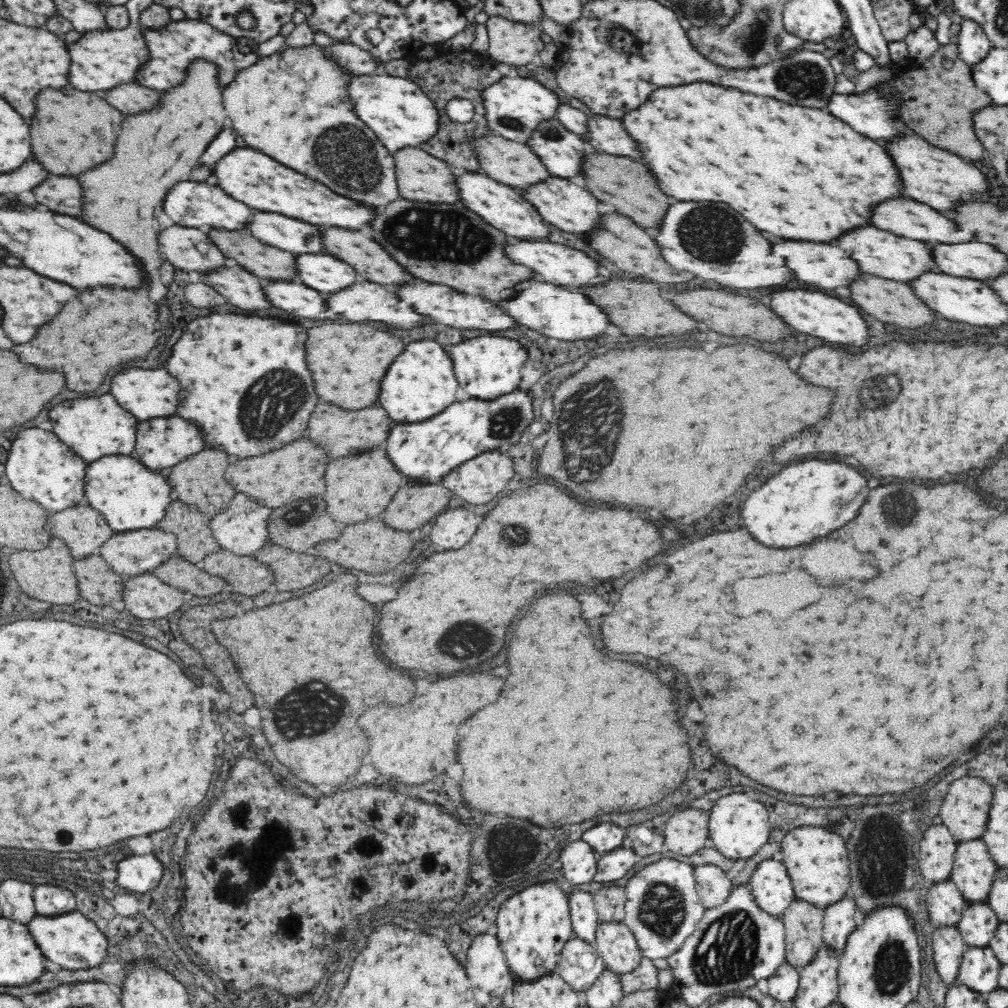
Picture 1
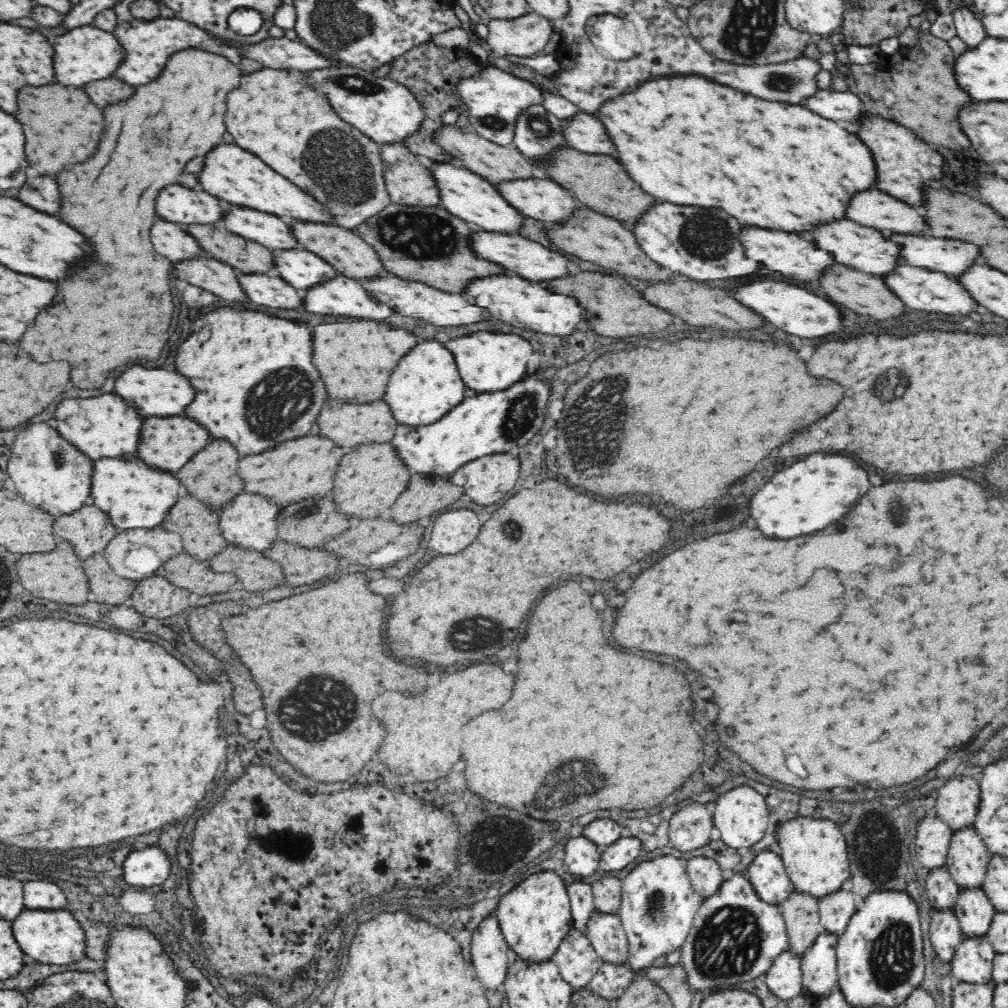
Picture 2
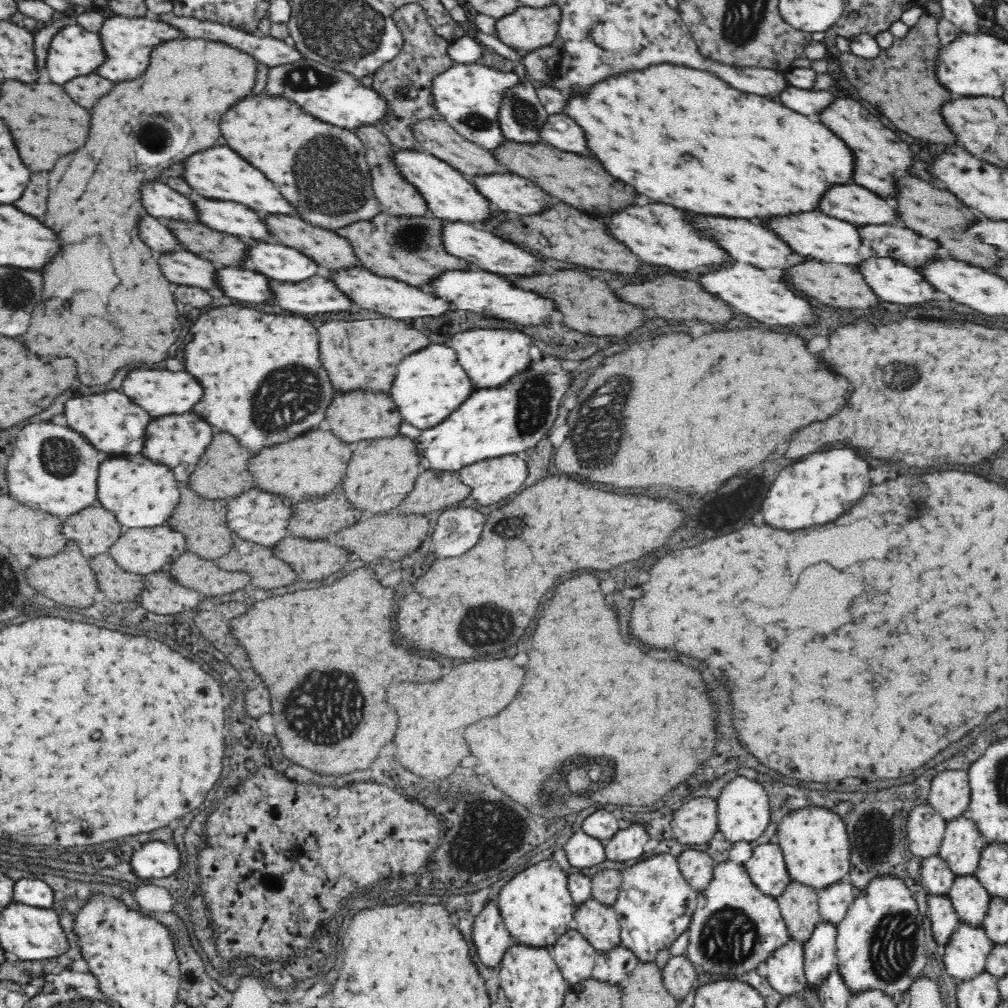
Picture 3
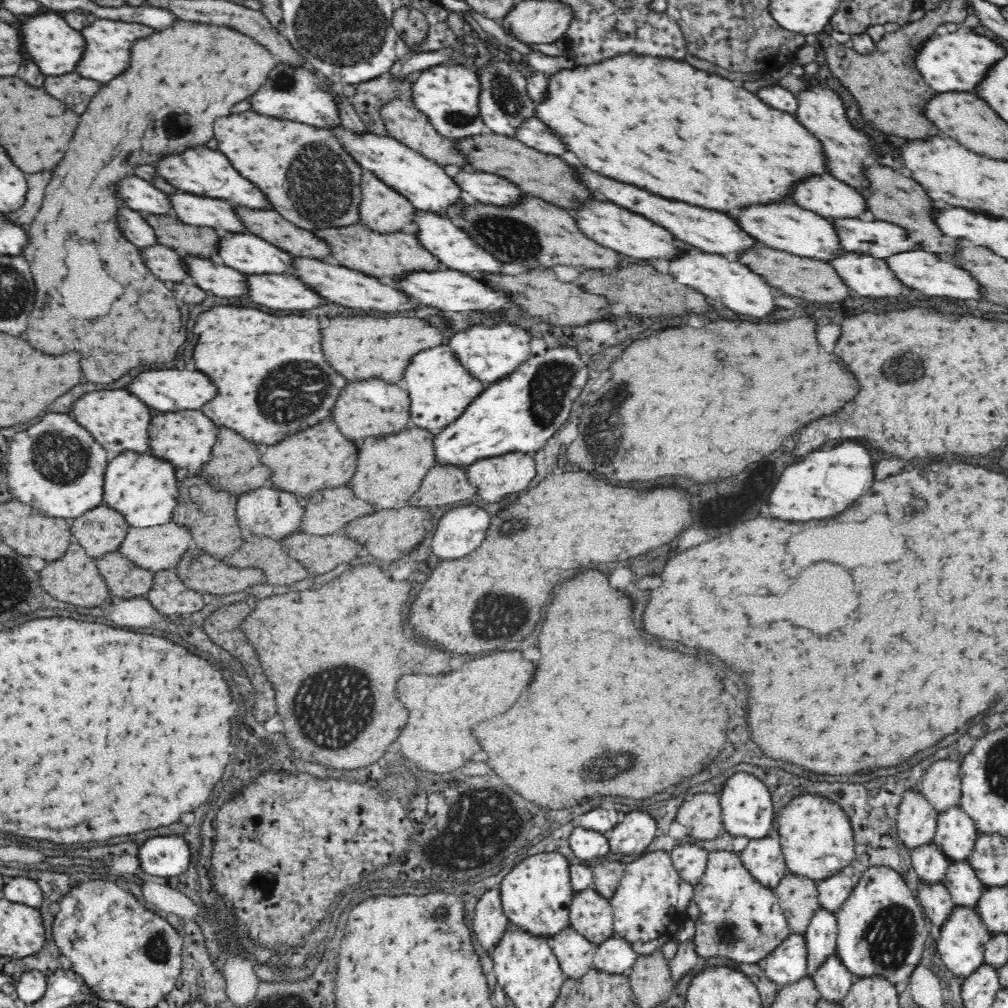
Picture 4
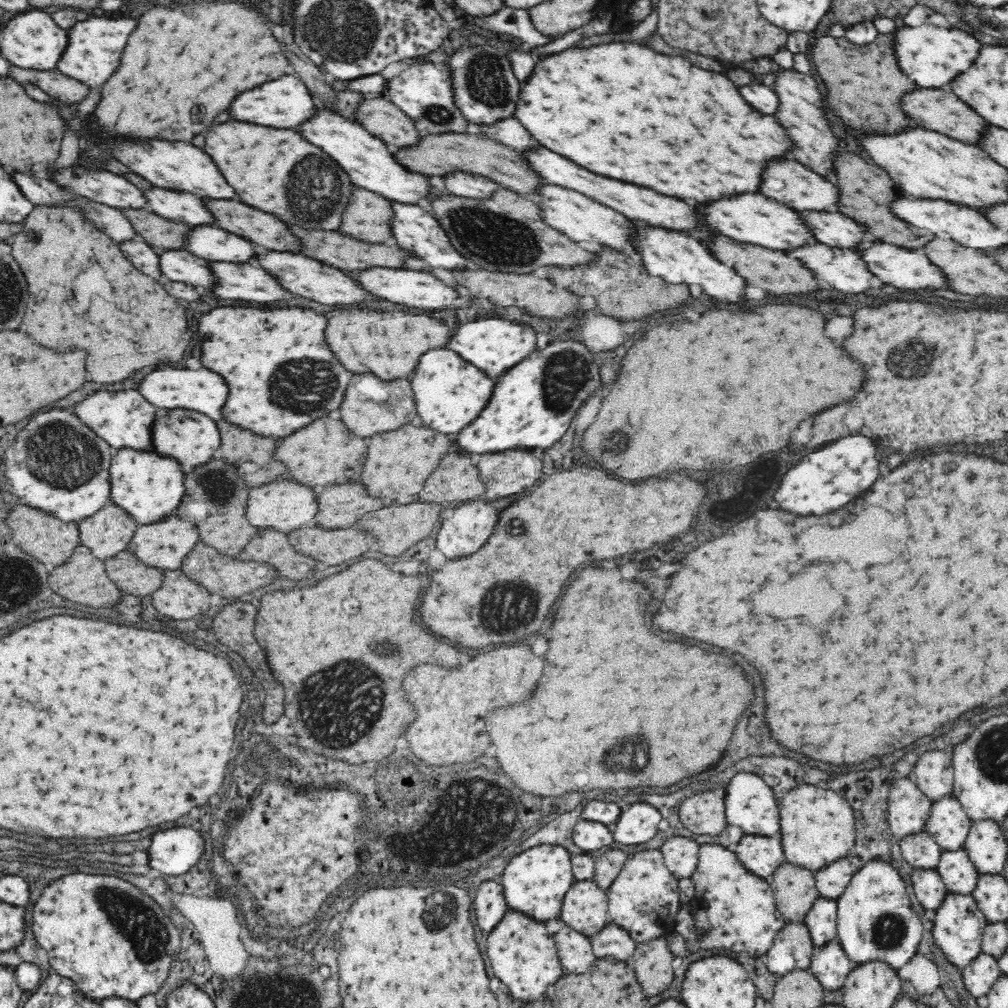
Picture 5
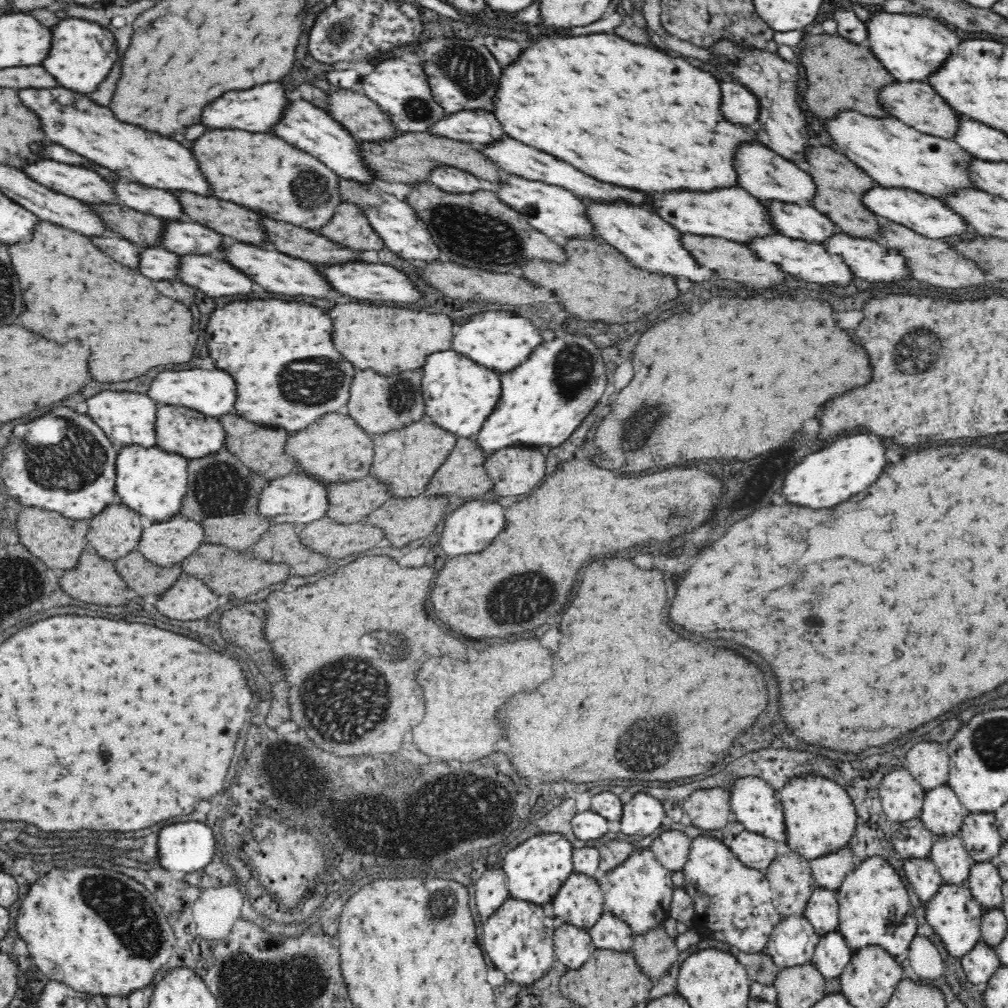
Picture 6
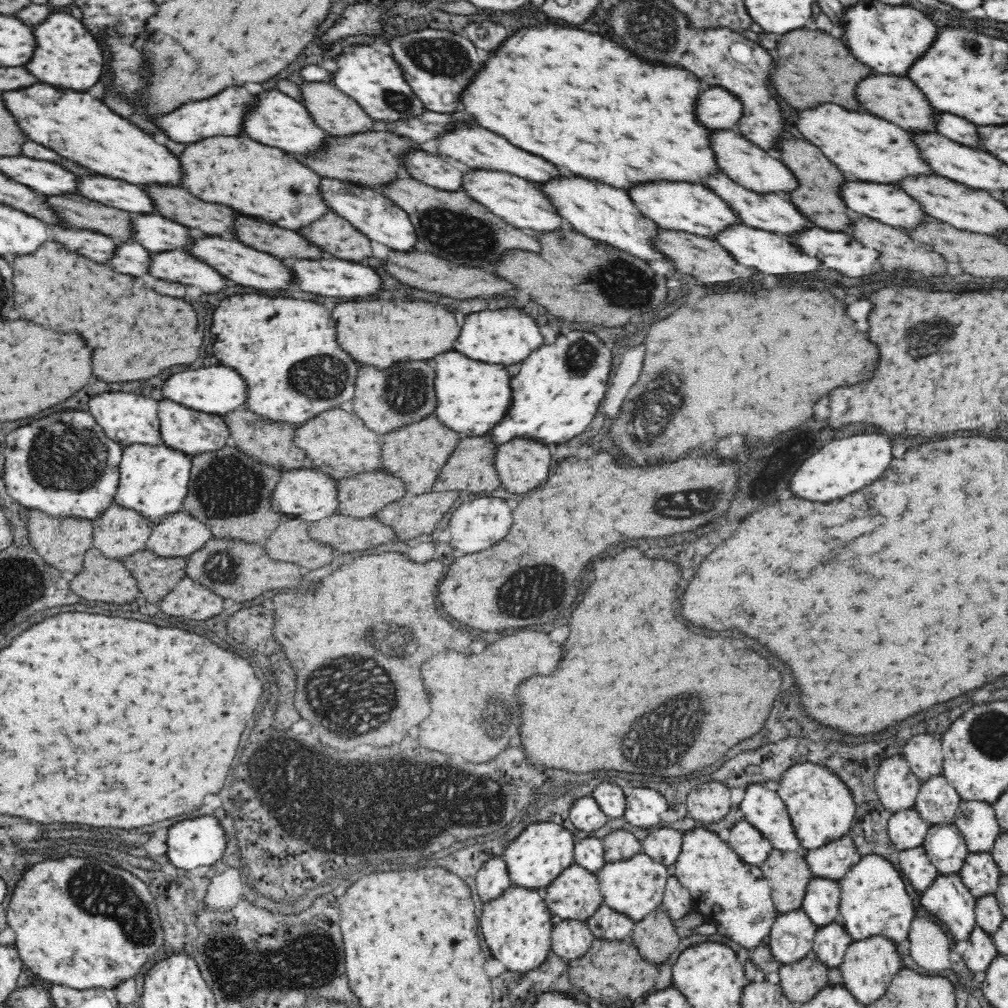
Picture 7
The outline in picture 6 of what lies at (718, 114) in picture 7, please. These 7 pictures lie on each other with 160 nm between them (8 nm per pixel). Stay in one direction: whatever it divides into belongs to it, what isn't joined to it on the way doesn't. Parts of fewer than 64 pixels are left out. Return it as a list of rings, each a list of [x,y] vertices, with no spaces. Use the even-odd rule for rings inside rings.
[[[723,82],[724,86],[724,106],[722,110],[730,120],[734,122],[744,122],[744,124],[754,124],[758,128],[758,118],[760,118],[760,99],[740,82]]]

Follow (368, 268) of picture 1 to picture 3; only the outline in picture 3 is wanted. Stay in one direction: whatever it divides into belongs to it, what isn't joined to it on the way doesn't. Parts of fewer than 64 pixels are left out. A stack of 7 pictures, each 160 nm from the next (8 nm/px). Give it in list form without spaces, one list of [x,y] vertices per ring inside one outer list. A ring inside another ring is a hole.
[[[268,216],[270,230],[274,238],[280,244],[286,244],[290,248],[298,248],[300,252],[306,252],[312,260],[316,260],[320,266],[326,266],[328,270],[348,270],[360,266],[360,260],[354,245],[345,236],[335,230],[328,230],[309,222],[304,222],[294,216]]]

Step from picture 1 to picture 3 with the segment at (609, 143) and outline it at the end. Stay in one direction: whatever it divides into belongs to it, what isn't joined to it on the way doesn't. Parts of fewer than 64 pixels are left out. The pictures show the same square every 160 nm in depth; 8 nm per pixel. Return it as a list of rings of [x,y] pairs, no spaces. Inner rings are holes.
[[[564,113],[548,116],[548,122],[542,128],[542,142],[546,142],[560,150],[576,154],[590,154],[586,132],[572,116]]]

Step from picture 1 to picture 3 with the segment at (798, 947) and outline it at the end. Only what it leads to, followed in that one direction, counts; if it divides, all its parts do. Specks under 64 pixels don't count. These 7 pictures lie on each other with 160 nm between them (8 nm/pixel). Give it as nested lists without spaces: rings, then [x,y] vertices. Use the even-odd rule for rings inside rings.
[[[792,881],[776,900],[791,939],[802,944],[810,940],[814,929],[823,922],[817,892]]]

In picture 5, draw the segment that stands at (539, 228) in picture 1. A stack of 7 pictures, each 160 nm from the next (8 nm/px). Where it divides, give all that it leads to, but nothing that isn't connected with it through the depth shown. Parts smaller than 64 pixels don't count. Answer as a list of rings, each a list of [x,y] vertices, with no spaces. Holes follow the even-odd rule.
[[[320,108],[318,114],[302,124],[302,134],[330,153],[350,175],[350,180],[364,188],[384,195],[386,198],[402,204],[420,204],[424,198],[435,196],[434,186],[426,173],[414,172],[402,164],[384,140],[374,136],[358,121],[350,121],[340,114]]]

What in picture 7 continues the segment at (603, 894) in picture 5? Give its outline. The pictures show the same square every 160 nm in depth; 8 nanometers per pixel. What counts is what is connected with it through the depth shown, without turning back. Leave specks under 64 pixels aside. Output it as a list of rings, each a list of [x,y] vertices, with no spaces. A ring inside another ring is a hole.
[[[576,864],[566,868],[543,892],[543,897],[552,914],[583,923],[603,904],[597,876]]]

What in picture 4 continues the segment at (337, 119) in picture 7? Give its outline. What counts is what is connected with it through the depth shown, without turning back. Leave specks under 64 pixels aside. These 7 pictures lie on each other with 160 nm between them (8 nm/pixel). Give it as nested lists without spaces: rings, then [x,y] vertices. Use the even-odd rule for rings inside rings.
[[[392,100],[382,108],[382,112],[379,113],[382,119],[386,121],[386,129],[392,138],[397,141],[402,141],[405,145],[409,145],[414,151],[421,153],[426,158],[436,161],[440,164],[446,164],[446,166],[460,166],[462,171],[469,173],[476,172],[476,167],[470,163],[468,157],[460,147],[455,139],[448,138],[441,135],[434,129],[430,117],[420,109],[413,106],[413,104],[407,104],[402,100]]]

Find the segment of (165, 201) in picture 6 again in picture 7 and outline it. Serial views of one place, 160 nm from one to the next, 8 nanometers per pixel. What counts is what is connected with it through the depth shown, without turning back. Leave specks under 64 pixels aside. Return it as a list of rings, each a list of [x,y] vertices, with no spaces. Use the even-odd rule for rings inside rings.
[[[82,178],[80,190],[82,190],[82,192],[77,192],[77,194],[82,194],[90,198],[90,200],[106,204],[106,206],[135,214],[150,215],[158,213],[156,205],[154,205],[154,199],[150,198],[150,193],[146,192],[146,188],[140,188],[140,186],[136,186],[136,184],[128,184],[128,182],[124,182],[124,180],[112,180],[112,178]]]

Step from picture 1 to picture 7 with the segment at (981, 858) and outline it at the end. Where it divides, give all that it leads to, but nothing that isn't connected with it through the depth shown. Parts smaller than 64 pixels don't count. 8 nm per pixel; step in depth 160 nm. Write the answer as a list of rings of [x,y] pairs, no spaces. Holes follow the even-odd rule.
[[[944,776],[921,784],[914,810],[930,825],[951,824],[961,808],[958,791]]]

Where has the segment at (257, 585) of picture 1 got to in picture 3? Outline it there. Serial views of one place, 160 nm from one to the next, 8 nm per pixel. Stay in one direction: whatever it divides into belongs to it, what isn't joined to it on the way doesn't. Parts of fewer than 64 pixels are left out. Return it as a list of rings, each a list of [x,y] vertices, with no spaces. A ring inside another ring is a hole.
[[[236,540],[236,544],[220,557],[218,566],[230,572],[246,572],[252,584],[262,584],[264,588],[280,588],[296,580],[287,562],[272,556],[268,548],[246,540]]]

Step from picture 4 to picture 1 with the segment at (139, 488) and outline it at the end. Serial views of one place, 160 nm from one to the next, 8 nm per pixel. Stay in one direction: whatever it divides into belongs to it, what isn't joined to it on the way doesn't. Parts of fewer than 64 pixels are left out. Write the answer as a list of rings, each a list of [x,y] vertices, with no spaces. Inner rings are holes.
[[[102,456],[102,460],[96,460],[86,468],[84,498],[106,518],[112,530],[130,532],[154,526],[166,514],[170,492],[172,488],[164,476],[150,472],[130,456]]]

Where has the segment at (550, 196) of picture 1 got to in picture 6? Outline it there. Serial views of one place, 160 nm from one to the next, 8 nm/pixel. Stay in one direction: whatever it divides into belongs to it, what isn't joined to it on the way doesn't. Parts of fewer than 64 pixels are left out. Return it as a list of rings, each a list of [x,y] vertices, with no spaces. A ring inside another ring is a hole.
[[[438,167],[429,176],[434,186],[446,193],[472,194],[482,188],[482,182],[477,176],[454,167]]]

